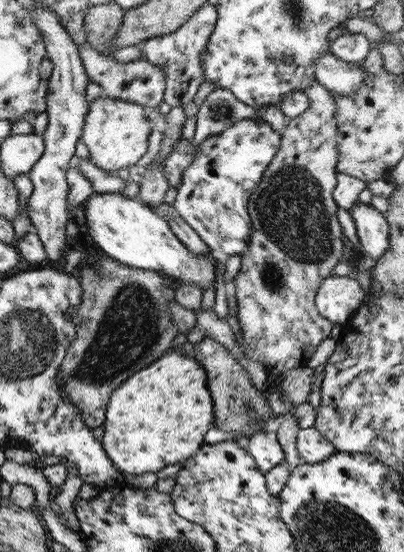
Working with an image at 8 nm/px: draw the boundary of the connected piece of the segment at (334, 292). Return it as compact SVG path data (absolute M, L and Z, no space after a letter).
M351 275L324 278L316 290L314 307L325 320L343 325L361 306L365 292Z

